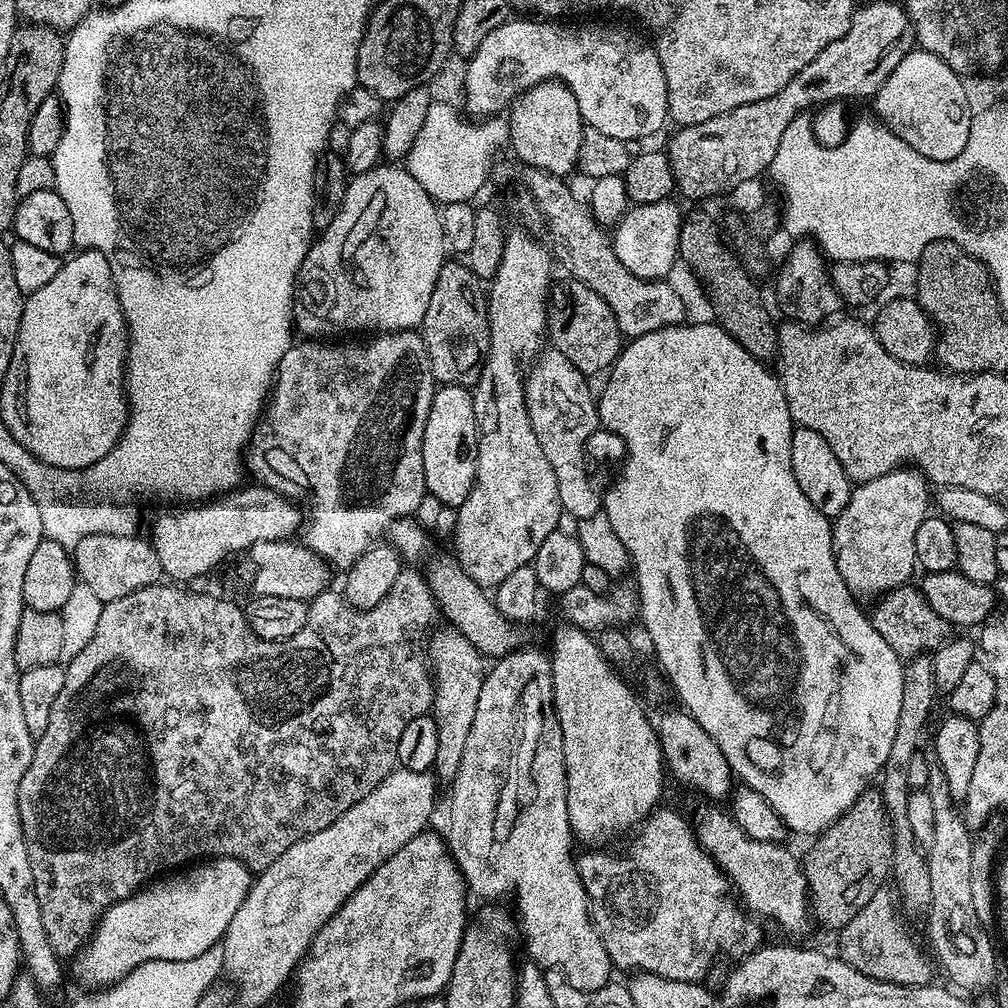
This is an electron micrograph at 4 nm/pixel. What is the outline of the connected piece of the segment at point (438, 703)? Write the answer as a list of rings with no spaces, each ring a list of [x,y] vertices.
[[[444,626],[441,632],[435,632],[431,633],[426,646],[430,671],[436,685],[430,713],[436,719],[438,726],[438,758],[434,765],[434,775],[437,781],[450,782],[458,774],[458,766],[462,766],[462,750],[466,750],[466,737],[470,734],[470,725],[474,723],[474,710],[478,710],[478,694],[482,691],[482,682],[486,675],[486,660],[456,628]]]

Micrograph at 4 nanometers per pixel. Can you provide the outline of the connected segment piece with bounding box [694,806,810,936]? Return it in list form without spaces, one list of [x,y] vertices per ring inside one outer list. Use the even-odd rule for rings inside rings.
[[[720,806],[708,807],[712,808],[700,808],[696,812],[696,841],[726,873],[739,903],[757,917],[765,921],[773,920],[786,935],[802,935],[808,928],[808,916],[810,920],[810,893],[798,856],[790,849],[783,848],[783,843],[750,838],[750,834],[746,834],[746,830],[734,822],[731,811],[724,809],[723,812]]]

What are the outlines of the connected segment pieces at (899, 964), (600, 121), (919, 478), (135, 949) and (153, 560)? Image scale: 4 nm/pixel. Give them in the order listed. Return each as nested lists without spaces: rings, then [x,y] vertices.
[[[887,887],[879,888],[874,898],[870,898],[870,902],[866,902],[866,906],[862,906],[862,910],[858,910],[858,914],[854,914],[854,918],[850,918],[850,922],[846,922],[846,926],[839,929],[838,955],[847,964],[854,966],[854,970],[878,982],[890,982],[898,986],[933,983],[933,957],[925,949],[925,953],[920,949],[919,942],[912,937],[912,932],[896,905],[897,897],[892,897],[888,891]]]
[[[510,18],[502,26],[498,26],[498,30],[493,30],[493,32],[482,41],[482,46],[478,46],[476,53],[467,57],[466,64],[468,64],[468,69],[464,68],[462,72],[464,80],[462,108],[469,117],[495,117],[497,114],[503,113],[505,109],[511,105],[512,101],[515,100],[517,96],[521,96],[527,88],[533,88],[533,86],[541,84],[544,80],[561,80],[561,82],[572,91],[574,98],[578,98],[578,110],[582,114],[585,125],[594,130],[598,130],[602,134],[606,134],[610,138],[618,138],[625,142],[640,140],[643,136],[654,135],[655,132],[663,126],[664,120],[667,121],[669,119],[666,74],[662,74],[662,62],[658,62],[658,54],[656,53],[655,47],[653,47],[645,37],[644,41],[642,37],[635,36],[632,32],[623,32],[620,28],[607,28],[604,24],[584,24],[581,28],[568,29],[567,26],[564,25],[564,22],[557,22],[552,18],[520,19],[524,20]]]
[[[908,466],[853,487],[846,510],[832,520],[832,545],[838,574],[842,574],[853,596],[879,598],[913,579],[912,571],[918,568],[914,538],[918,534],[918,526],[922,526],[930,512],[928,491],[928,481],[919,471]]]
[[[217,856],[215,858],[205,859],[203,862],[197,863],[195,866],[189,867],[188,873],[185,876],[176,876],[180,874],[168,874],[159,882],[149,883],[147,886],[135,892],[130,898],[119,900],[117,904],[111,904],[105,910],[103,916],[96,923],[96,930],[87,944],[76,953],[74,959],[70,964],[70,976],[77,980],[80,984],[96,984],[92,986],[111,986],[119,982],[123,976],[130,974],[130,970],[134,970],[142,962],[150,960],[189,960],[190,958],[198,958],[198,954],[206,954],[206,950],[217,947],[223,941],[226,930],[230,926],[230,918],[234,918],[234,913],[237,912],[238,906],[242,906],[242,902],[246,898],[246,894],[252,888],[252,881],[254,879],[253,873],[243,864],[237,860],[232,859],[231,856]]]
[[[86,534],[76,548],[71,549],[72,565],[76,568],[76,579],[101,605],[114,602],[114,598],[126,598],[134,590],[142,590],[151,584],[161,583],[160,559],[154,550],[151,539],[140,537],[140,534],[119,536],[118,534]]]

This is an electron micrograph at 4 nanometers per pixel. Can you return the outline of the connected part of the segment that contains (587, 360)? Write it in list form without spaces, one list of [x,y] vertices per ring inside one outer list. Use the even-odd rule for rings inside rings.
[[[567,278],[555,285],[550,292],[548,331],[551,347],[558,349],[580,372],[593,374],[611,369],[622,347],[622,333],[614,318],[614,310],[590,286],[580,280]]]

